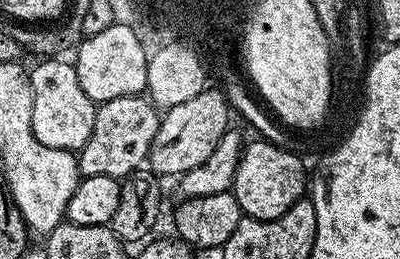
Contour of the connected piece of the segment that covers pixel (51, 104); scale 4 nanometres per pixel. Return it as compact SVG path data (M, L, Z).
M62 57L43 58L38 61L29 72L32 85L32 133L35 134L36 141L46 145L51 149L62 149L77 153L82 150L84 145L88 145L88 137L92 137L92 125L96 121L98 107L84 93L80 85L80 77L76 77L76 69L73 62L67 61Z

